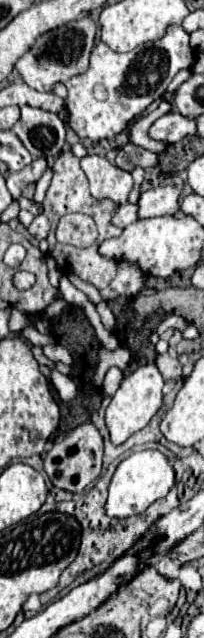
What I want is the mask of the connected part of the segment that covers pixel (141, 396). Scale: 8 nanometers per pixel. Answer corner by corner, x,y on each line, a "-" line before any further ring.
142,365
122,381
120,389
114,393
106,409
106,425
108,425
110,439
114,445
122,445
132,433
148,425
148,421
162,407
162,387
164,387
164,377
160,375
156,365

